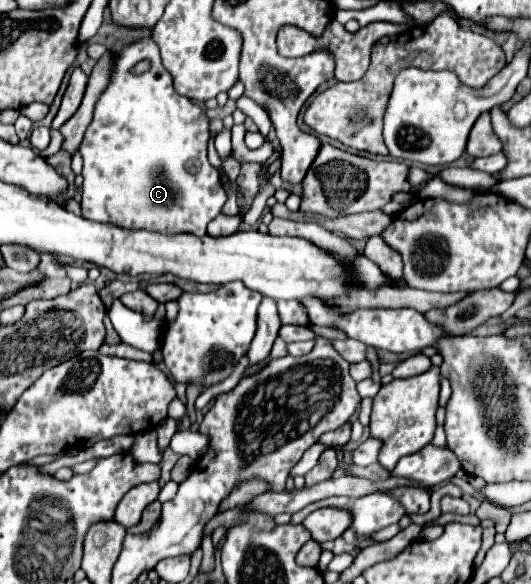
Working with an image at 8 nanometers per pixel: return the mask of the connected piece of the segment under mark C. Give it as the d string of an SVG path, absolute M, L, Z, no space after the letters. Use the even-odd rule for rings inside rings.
M145 38L137 44L131 44L125 48L125 52L115 54L117 64L115 64L115 72L111 76L111 84L105 88L105 92L101 94L99 102L95 104L95 116L93 122L89 124L85 138L81 142L81 156L83 156L83 202L81 202L81 214L89 220L97 220L97 222L111 222L111 224L119 224L125 228L155 228L157 232L195 232L199 236L203 236L207 232L207 224L221 212L221 206L227 200L227 194L223 190L221 184L221 174L215 166L211 166L209 158L207 158L207 142L209 142L209 118L205 114L205 110L201 106L197 106L195 102L191 102L189 98L177 94L173 90L173 80L171 74L163 68L161 64L161 56L159 56L159 48L151 38ZM141 60L149 60L151 68L147 72L143 72L141 76L131 74L131 68L141 62Z

